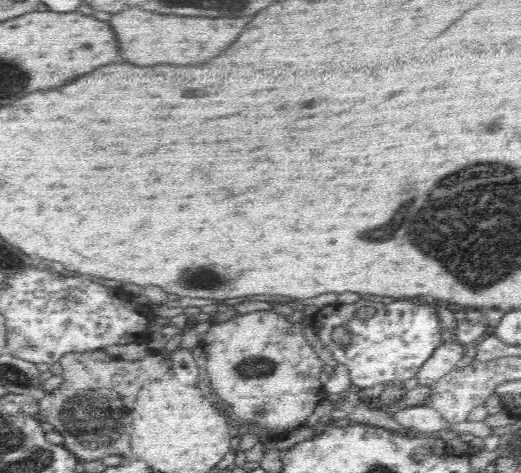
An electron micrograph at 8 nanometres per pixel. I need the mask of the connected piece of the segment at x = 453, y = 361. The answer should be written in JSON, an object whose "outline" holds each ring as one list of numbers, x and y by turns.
{"outline":[[441,342,437,351,423,363,416,375,419,386,433,385,440,377,455,369,455,365,464,357,463,344,459,342]]}

